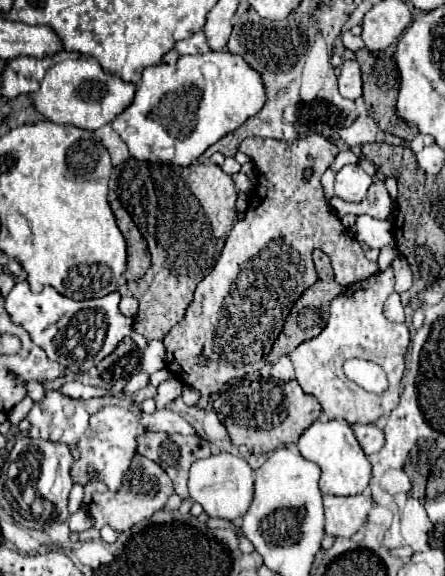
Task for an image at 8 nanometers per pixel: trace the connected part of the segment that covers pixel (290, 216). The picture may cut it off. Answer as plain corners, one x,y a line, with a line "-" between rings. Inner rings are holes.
319,134
299,138
291,144
281,140
245,138
239,150
253,160
259,172
259,184
251,194
245,220
233,226
213,272
209,272
197,284
193,304
187,308
185,318
163,338
167,350
167,370
183,384
199,390
205,398
217,394
225,384
235,384
237,380
245,378
249,372
255,372
255,368
261,368
265,364
265,358
275,338
279,336
291,306
315,282
315,266
311,258
313,250
323,250
329,256
335,270
335,282
341,286
349,286
379,272
377,262
365,258
361,244
353,240
353,234
343,228
339,218
331,212
329,200
325,198
325,192
321,188
321,172
331,166
335,154
339,152
331,140
-
305,168
315,170
309,182
303,180

